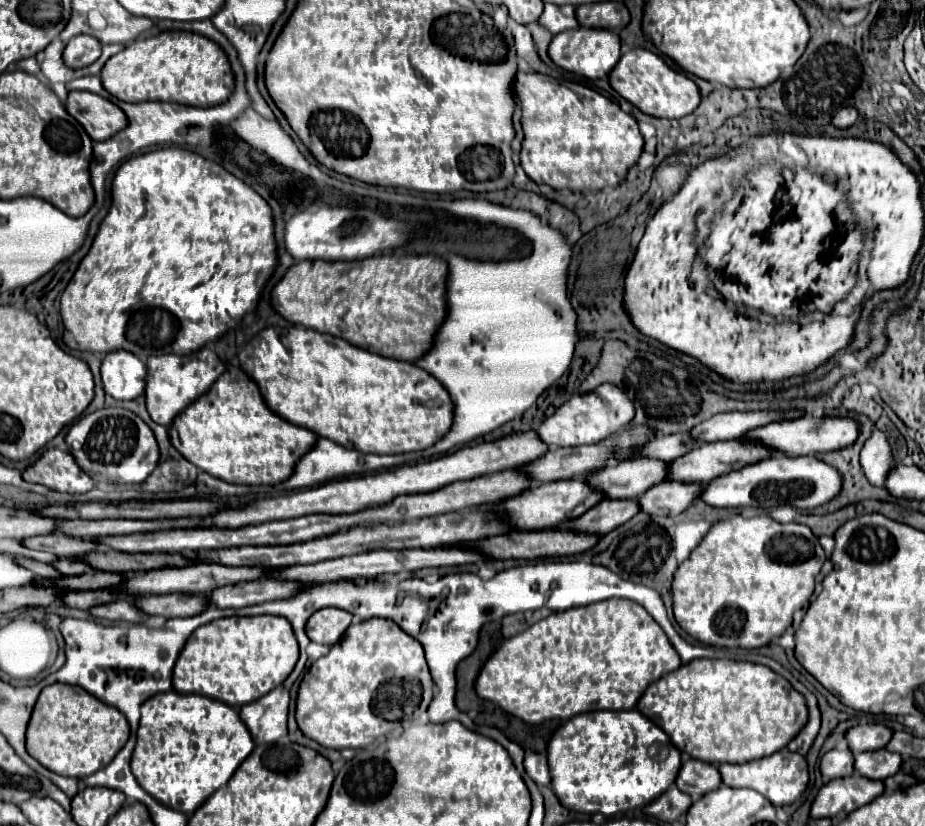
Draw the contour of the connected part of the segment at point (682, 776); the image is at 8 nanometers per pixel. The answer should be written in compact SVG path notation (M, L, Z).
M686 760L678 772L676 786L690 796L704 796L716 788L720 788L722 776L714 764L702 760Z

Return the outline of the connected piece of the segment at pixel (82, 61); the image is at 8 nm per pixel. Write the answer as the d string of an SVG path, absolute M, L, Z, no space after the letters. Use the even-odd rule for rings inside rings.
M76 36L64 48L64 64L68 68L86 68L100 58L100 42L94 36Z

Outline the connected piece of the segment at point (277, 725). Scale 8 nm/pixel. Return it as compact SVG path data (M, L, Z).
M280 686L268 692L268 696L242 706L240 718L252 732L256 744L272 744L288 734L288 708L290 692Z

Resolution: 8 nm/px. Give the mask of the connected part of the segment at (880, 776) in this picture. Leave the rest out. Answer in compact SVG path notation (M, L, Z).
M886 748L876 752L860 752L856 754L856 772L874 780L884 780L894 776L902 766L902 756L896 752L888 752Z

